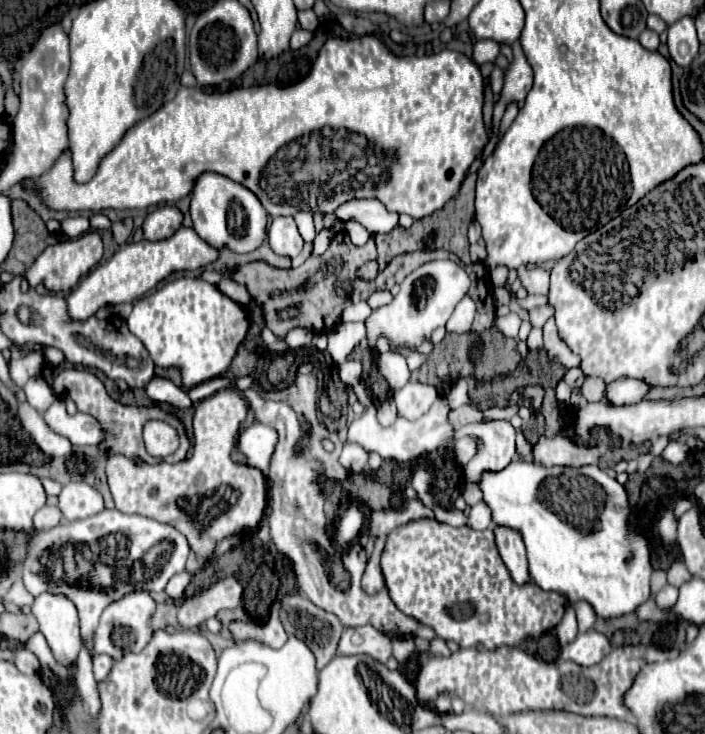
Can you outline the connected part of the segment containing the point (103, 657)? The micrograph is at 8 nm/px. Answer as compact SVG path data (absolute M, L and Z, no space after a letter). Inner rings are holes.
M95 654L93 656L93 672L95 672L95 680L103 680L109 670L113 666L113 658L109 658L109 654Z

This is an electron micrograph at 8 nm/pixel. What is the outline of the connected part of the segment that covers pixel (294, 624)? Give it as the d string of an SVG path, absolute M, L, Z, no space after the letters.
M293 594L283 598L281 620L289 634L295 634L313 650L317 670L323 670L325 664L335 656L343 632L337 616L323 612L303 594Z

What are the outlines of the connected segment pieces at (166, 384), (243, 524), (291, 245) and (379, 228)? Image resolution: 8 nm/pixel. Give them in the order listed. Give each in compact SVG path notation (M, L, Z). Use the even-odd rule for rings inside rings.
M153 376L145 390L147 390L147 396L159 404L165 402L165 404L177 406L179 409L189 408L193 404L183 388L175 386L171 380L161 378L161 376Z
M225 388L195 406L195 452L185 462L137 466L123 454L109 456L107 476L115 508L123 514L143 514L181 530L197 556L209 556L219 540L243 528L257 526L263 518L267 500L265 476L257 468L235 464L231 460L231 452L235 448L235 432L241 432L247 412L249 406L241 392L235 388ZM179 500L191 500L195 506L179 506ZM225 510L231 516L219 518Z
M277 216L269 228L269 244L277 256L297 258L303 248L303 238L293 216Z
M371 198L371 200L349 200L345 204L341 204L337 210L335 210L335 216L343 222L347 220L355 220L359 224L363 224L371 234L377 234L377 232L391 232L395 226L397 226L397 218L399 214L395 212L389 212L385 208L385 204L377 198Z

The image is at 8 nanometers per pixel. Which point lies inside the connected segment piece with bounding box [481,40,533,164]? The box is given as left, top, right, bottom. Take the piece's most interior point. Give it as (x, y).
(519, 77)

